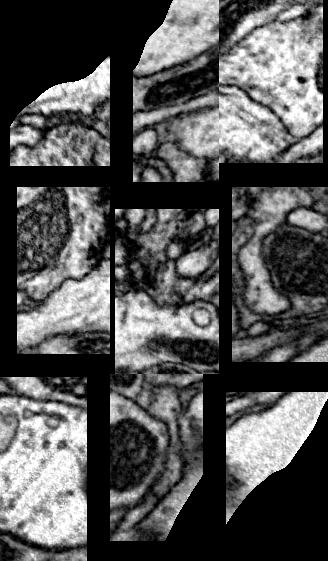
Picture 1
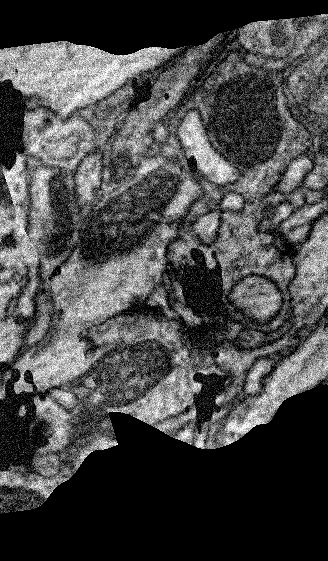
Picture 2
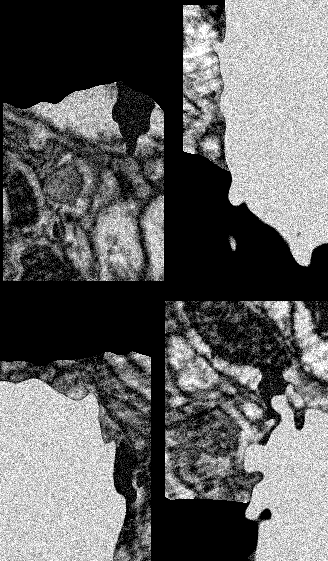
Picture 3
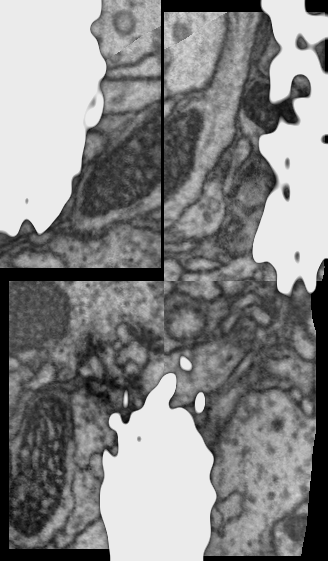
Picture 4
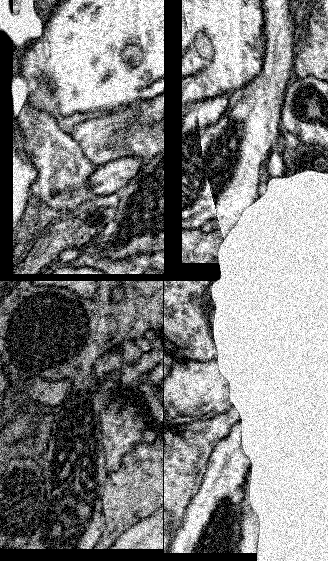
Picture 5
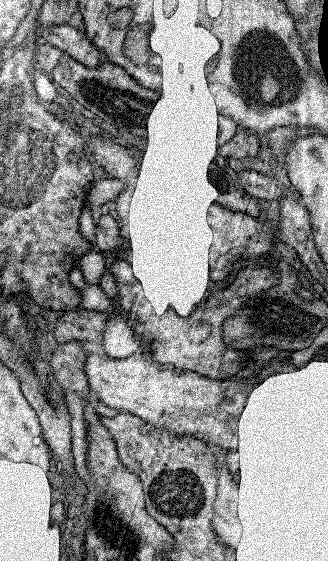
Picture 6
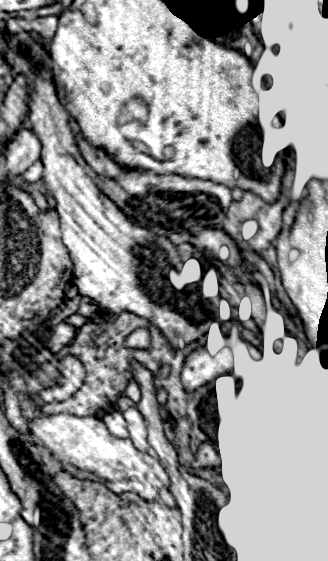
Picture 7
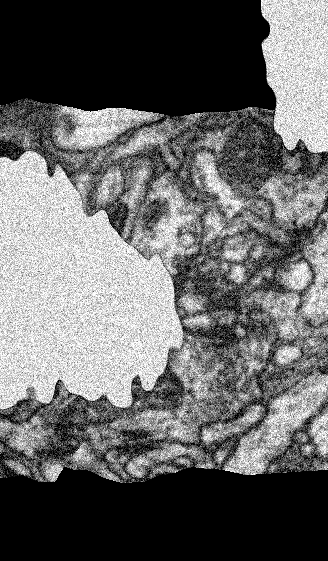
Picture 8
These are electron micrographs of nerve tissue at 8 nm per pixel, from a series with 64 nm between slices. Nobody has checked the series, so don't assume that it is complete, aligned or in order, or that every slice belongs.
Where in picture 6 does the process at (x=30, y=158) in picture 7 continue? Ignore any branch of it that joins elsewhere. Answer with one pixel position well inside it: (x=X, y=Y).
(x=48, y=56)

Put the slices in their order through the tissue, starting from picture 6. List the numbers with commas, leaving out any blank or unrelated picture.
6, 8, 1, 7, 2, 5, 4, 3

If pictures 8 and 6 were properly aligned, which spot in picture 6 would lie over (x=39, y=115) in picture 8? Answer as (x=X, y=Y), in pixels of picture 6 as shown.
(x=317, y=120)

